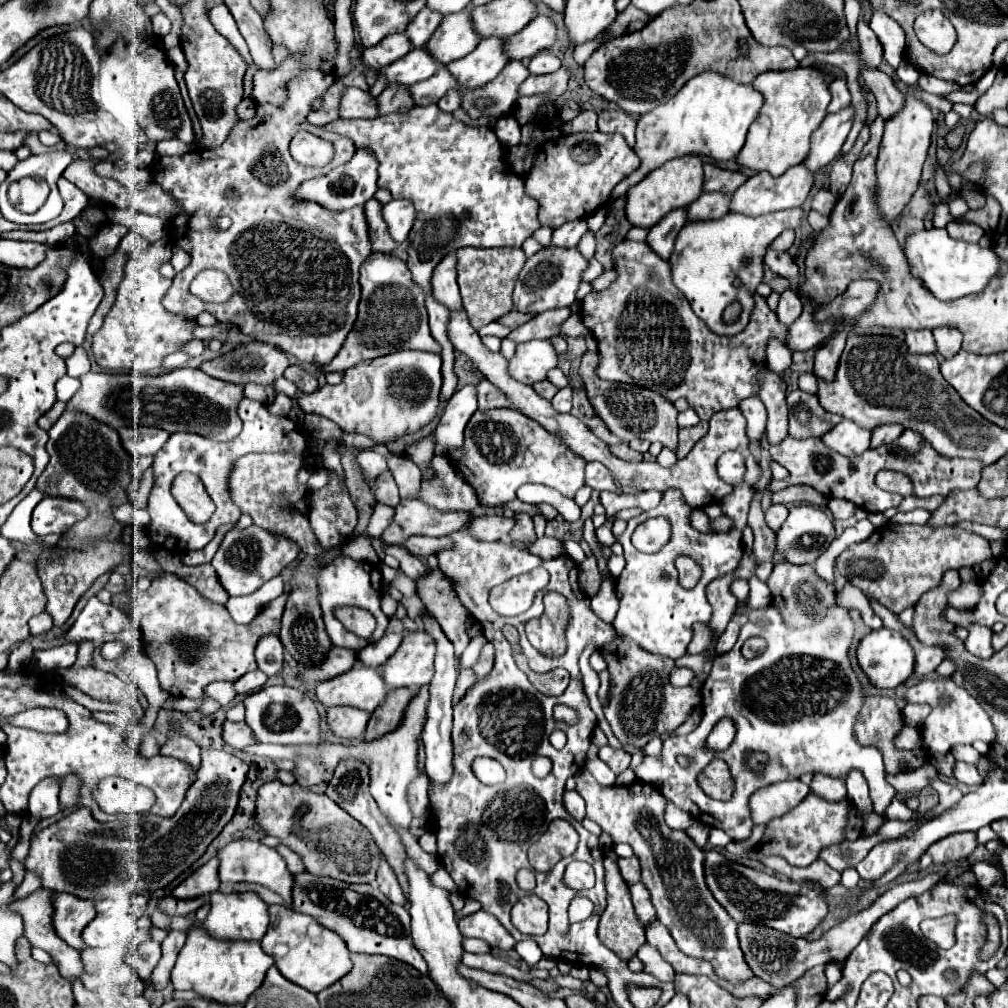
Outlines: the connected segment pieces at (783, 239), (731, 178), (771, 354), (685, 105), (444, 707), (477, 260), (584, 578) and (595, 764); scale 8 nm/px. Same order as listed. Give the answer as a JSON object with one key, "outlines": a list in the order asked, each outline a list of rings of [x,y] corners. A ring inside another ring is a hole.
{"outlines":[[[[785,231],[785,233],[781,233],[781,235],[769,245],[769,249],[773,249],[773,251],[787,251],[787,249],[793,245],[793,239],[795,239],[795,233],[793,233],[793,231]]],[[[705,163],[703,191],[721,191],[725,195],[731,195],[745,181],[747,181],[747,175],[741,171],[727,171],[713,163]]],[[[769,341],[767,349],[765,349],[765,357],[767,357],[767,367],[775,373],[783,373],[789,369],[791,365],[791,353],[789,349],[785,349],[785,345],[781,341]]],[[[705,71],[693,77],[673,99],[667,101],[667,105],[659,105],[659,109],[641,115],[637,119],[637,143],[635,143],[635,153],[641,157],[641,167],[613,189],[613,195],[603,209],[597,209],[587,219],[589,231],[597,231],[603,227],[607,211],[619,195],[625,195],[629,187],[633,187],[649,171],[661,167],[669,159],[689,153],[709,155],[717,161],[735,159],[745,145],[745,135],[749,125],[759,117],[763,101],[765,101],[763,95],[753,85],[737,83],[717,71]]],[[[423,613],[423,623],[427,633],[431,633],[437,641],[437,657],[435,657],[435,675],[433,681],[429,683],[429,703],[427,703],[427,721],[423,725],[421,737],[425,743],[425,775],[435,783],[435,785],[445,785],[453,777],[453,741],[451,741],[451,697],[453,689],[457,683],[457,669],[455,669],[455,655],[453,655],[453,645],[449,639],[443,635],[441,627],[429,613]]],[[[457,249],[457,283],[473,329],[481,329],[513,309],[513,287],[525,261],[523,249]]],[[[585,559],[581,565],[579,565],[579,585],[583,589],[583,593],[587,597],[593,597],[601,585],[601,575],[599,575],[599,569],[597,569],[597,561],[595,559]]],[[[591,759],[591,761],[587,761],[585,763],[585,767],[593,773],[593,777],[603,785],[615,785],[615,781],[617,781],[617,775],[609,769],[609,765],[605,765],[605,763],[601,763],[599,759]]]]}

